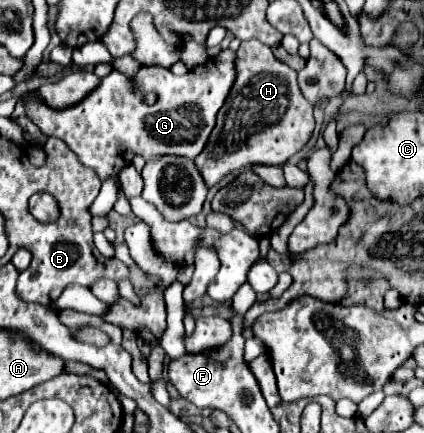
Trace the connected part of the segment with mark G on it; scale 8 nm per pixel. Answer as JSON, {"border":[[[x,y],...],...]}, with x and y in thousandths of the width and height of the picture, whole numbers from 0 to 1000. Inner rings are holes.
{"border":[[[524,115],[509,134],[453,157],[434,176],[410,176],[401,157],[382,152],[335,152],[316,180],[264,162],[184,245],[132,259],[90,231],[66,231],[66,268],[108,314],[151,323],[189,374],[222,388],[241,416],[255,406],[274,411],[278,397],[311,374],[316,356],[335,356],[344,370],[387,356],[462,365],[462,356],[481,346],[509,263],[552,194],[552,129],[547,115]],[[311,185],[325,189],[321,212],[311,208]],[[354,208],[373,217],[363,245],[344,245],[335,231],[335,217]]]}

